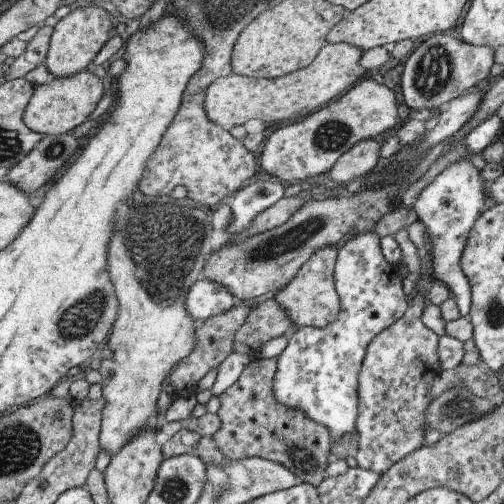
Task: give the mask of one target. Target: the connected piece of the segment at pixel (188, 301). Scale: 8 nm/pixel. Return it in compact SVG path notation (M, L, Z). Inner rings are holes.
M200 278L185 297L186 313L198 323L229 312L234 306L235 299L224 288L206 278Z

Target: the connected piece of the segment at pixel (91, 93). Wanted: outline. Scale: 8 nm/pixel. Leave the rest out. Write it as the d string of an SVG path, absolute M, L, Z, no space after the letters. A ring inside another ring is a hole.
M82 71L64 78L54 78L42 85L35 85L34 94L22 116L30 130L43 135L70 133L78 125L85 123L96 110L104 94L104 84L97 73Z

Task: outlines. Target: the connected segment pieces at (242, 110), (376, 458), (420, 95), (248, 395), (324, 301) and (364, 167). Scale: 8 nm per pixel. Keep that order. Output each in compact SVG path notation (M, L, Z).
M327 43L309 66L282 77L264 79L233 73L218 78L204 92L206 116L226 131L252 119L299 121L352 89L352 84L367 72L360 64L363 54L360 48L347 43Z
M408 227L398 230L393 238L398 242L414 284L410 307L402 318L370 342L357 379L359 416L355 428L361 438L354 457L360 469L376 473L387 472L396 462L422 446L428 432L425 430L425 411L434 400L429 396L431 380L442 372L438 357L439 336L424 326L421 318L428 304L425 291L431 279L430 275L425 274L423 279L417 281L419 252L410 240Z
M448 32L434 34L412 52L404 66L400 82L404 102L414 110L432 110L460 97L464 90L476 86L477 82L484 84L490 79L490 70L495 63L494 54L495 50L487 45L470 45Z
M252 358L238 382L219 397L222 405L216 414L221 421L221 428L212 438L228 460L261 457L288 468L298 478L299 482L309 483L317 488L319 483L328 476L326 470L333 440L330 439L326 426L311 420L301 409L282 405L276 399L274 393L276 372L276 358Z
M327 245L323 249L318 249L311 258L308 258L294 279L276 292L273 300L286 312L291 326L296 330L301 327L327 326L339 314L341 305L333 282L338 252L336 245Z
M372 139L359 141L336 162L330 177L338 187L372 172L380 157L380 144Z

